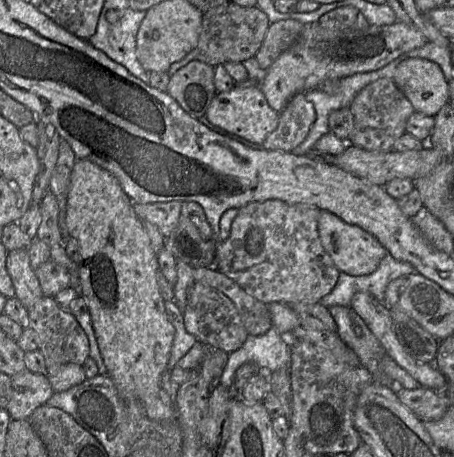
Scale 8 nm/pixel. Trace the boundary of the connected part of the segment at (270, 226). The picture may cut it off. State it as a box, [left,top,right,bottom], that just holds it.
[215,199,340,304]

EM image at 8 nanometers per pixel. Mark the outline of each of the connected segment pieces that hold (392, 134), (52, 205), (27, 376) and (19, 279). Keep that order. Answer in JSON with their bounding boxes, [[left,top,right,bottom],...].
[[348,78,415,151],[36,191,64,247],[6,368,54,420],[6,249,44,308]]

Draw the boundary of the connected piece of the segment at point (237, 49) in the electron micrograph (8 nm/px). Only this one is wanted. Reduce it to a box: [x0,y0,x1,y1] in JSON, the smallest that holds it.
[196,1,270,66]

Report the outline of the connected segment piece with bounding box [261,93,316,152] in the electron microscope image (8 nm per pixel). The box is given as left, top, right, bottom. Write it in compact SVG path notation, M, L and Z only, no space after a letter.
M305 93L296 94L280 112L278 126L261 144L262 148L292 152L307 137L315 119L316 112L313 103L306 99Z

